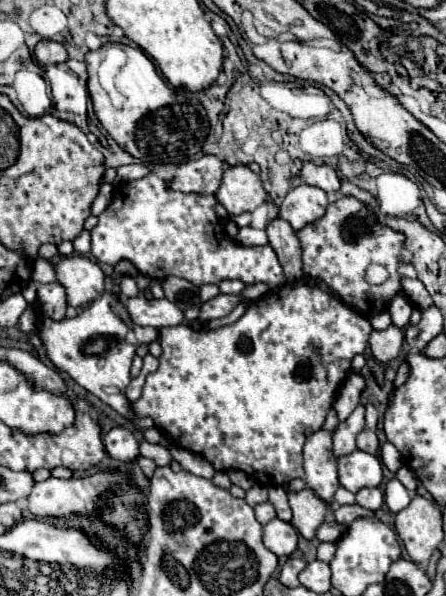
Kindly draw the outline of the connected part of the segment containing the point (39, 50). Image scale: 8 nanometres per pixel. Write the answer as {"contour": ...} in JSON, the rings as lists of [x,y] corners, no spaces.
{"contour":[[[40,40],[34,48],[34,56],[36,56],[40,66],[62,64],[62,62],[68,60],[68,52],[66,52],[64,44],[54,42],[54,40]]]}

